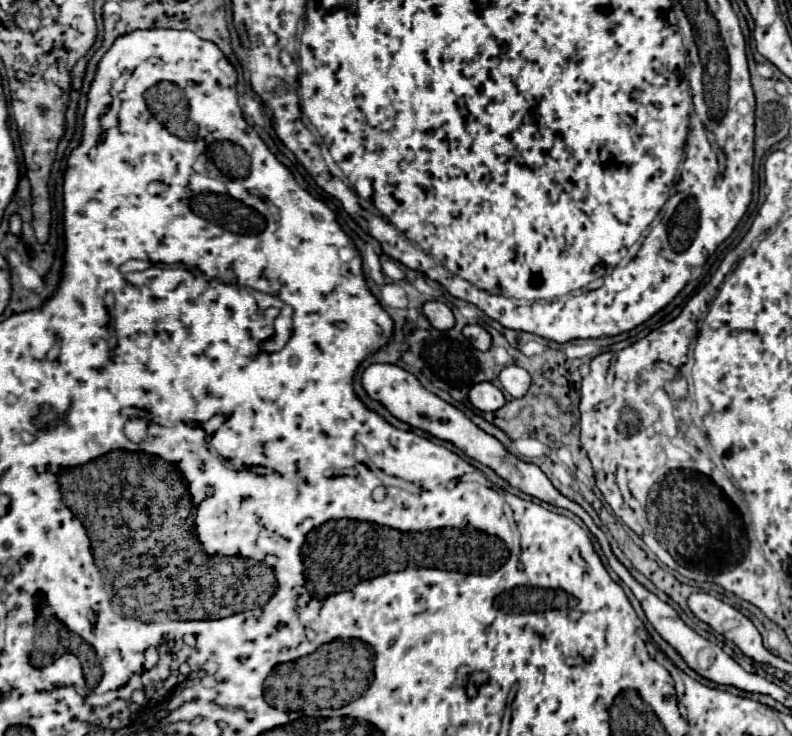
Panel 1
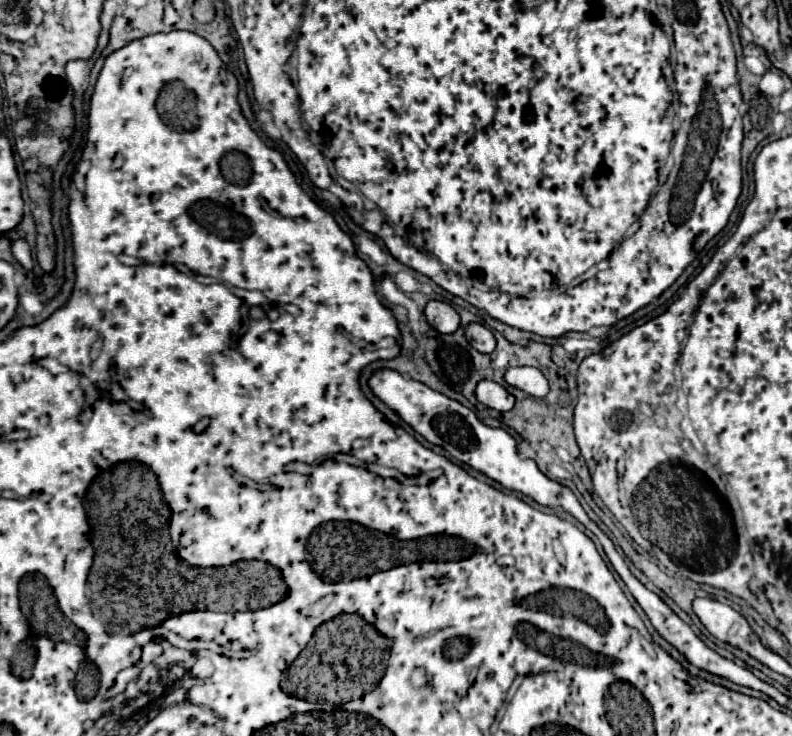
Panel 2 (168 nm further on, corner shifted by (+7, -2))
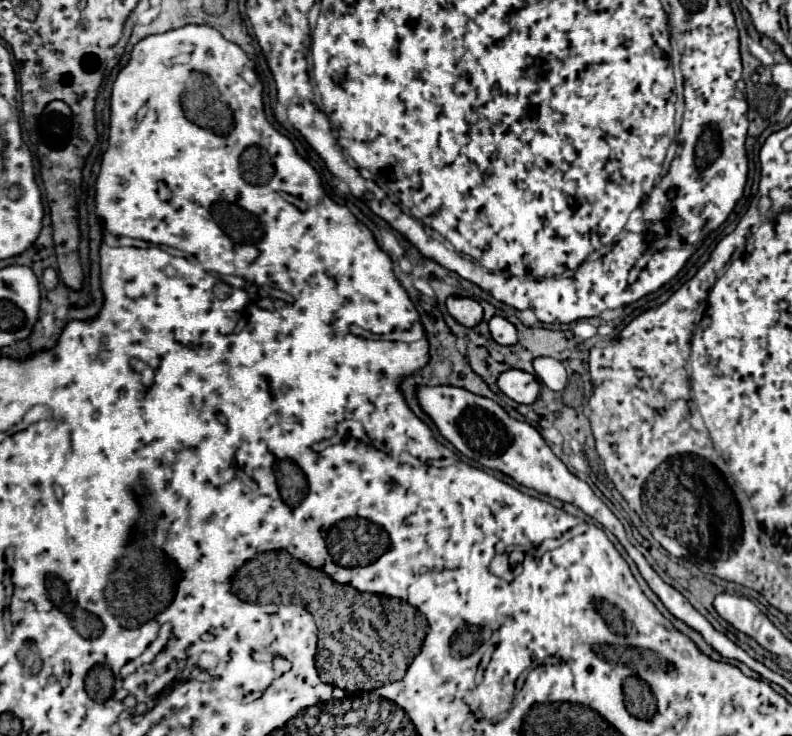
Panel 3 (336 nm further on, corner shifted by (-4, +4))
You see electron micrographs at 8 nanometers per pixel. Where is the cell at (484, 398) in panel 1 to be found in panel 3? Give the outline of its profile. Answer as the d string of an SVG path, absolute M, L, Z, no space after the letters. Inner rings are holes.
M506 370L498 378L500 390L518 404L534 404L540 394L540 382L534 374L524 370Z

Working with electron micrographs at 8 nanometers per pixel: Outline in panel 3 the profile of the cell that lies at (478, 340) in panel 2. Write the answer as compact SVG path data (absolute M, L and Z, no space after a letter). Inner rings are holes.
M494 316L490 320L490 334L498 344L504 344L504 346L512 346L512 344L518 342L516 326L502 316Z

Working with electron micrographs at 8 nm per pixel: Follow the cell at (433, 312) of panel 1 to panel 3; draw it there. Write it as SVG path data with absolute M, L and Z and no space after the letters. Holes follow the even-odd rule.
M450 296L450 298L446 300L446 306L448 306L448 312L450 312L460 324L464 324L464 326L468 326L468 328L476 326L476 324L482 320L482 316L484 316L482 306L480 306L476 300L472 300L472 298Z

